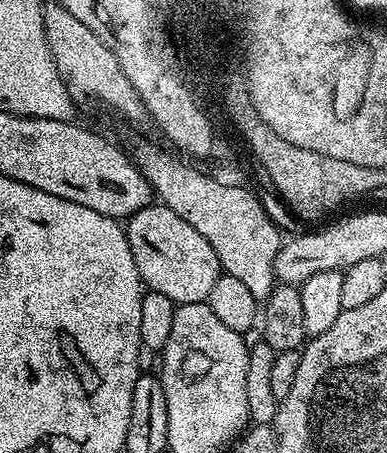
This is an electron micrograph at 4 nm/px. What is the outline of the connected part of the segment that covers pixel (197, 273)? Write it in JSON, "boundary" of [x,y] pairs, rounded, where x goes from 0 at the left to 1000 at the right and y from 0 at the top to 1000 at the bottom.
{"boundary":[[[388,453],[359,461],[328,486],[328,517],[339,541],[339,567],[349,567],[349,585],[364,605],[367,627],[401,647],[421,647],[421,656],[442,656],[452,671],[532,667],[556,631],[556,620],[576,605],[566,585],[566,567],[556,567],[556,550],[535,541],[535,523],[514,514],[473,479],[442,470],[424,453]]]}

